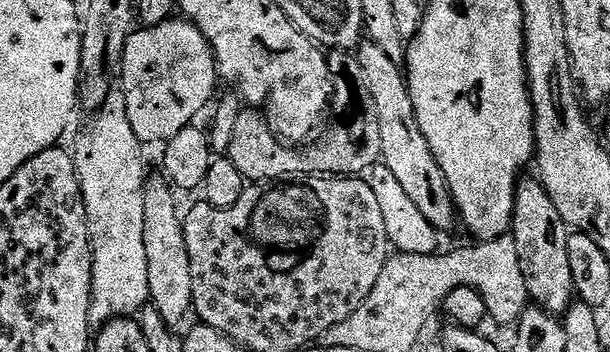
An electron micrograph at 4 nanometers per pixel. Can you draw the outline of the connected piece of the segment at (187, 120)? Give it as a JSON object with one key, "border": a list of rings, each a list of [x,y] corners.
{"border":[[[168,18],[159,24],[140,27],[132,31],[123,51],[121,69],[121,91],[125,98],[125,110],[129,114],[129,126],[133,126],[133,134],[144,145],[162,145],[171,140],[181,130],[192,127],[195,115],[214,101],[217,96],[215,84],[220,83],[219,70],[215,66],[215,55],[211,53],[211,43],[201,34],[201,30],[186,18]]]}

